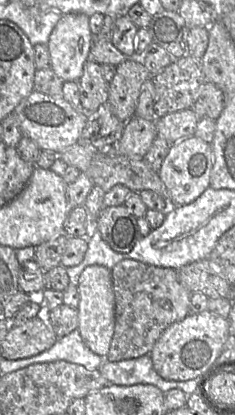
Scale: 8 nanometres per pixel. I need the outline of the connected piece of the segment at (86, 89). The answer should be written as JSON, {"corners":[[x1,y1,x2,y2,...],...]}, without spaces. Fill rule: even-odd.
{"corners":[[89,58,83,67,83,73,78,80,80,91,80,108,86,112,94,111,107,104,109,82,101,71,101,65]]}

